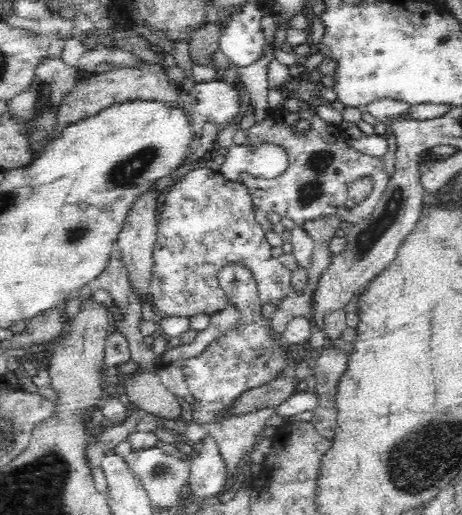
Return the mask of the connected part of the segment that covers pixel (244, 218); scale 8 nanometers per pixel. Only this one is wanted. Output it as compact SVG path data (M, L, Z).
M208 159L198 164L198 169L187 169L180 183L172 185L163 195L157 217L157 238L152 250L152 277L150 303L156 311L166 317L192 317L197 313L213 315L229 303L223 296L217 280L218 270L227 263L241 263L249 267L258 284L262 305L278 305L291 290L292 271L287 269L278 257L272 255L272 246L266 240L266 232L256 219L254 198L244 181L227 179L220 168L214 168Z

